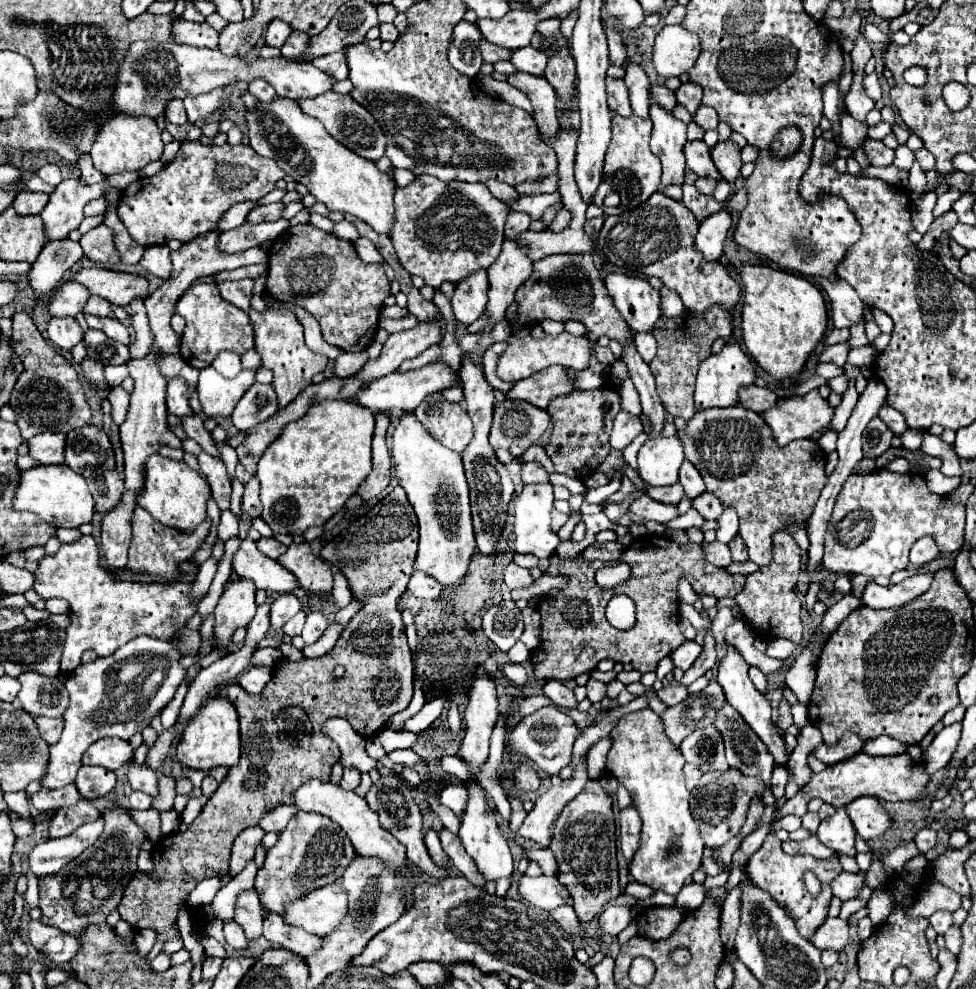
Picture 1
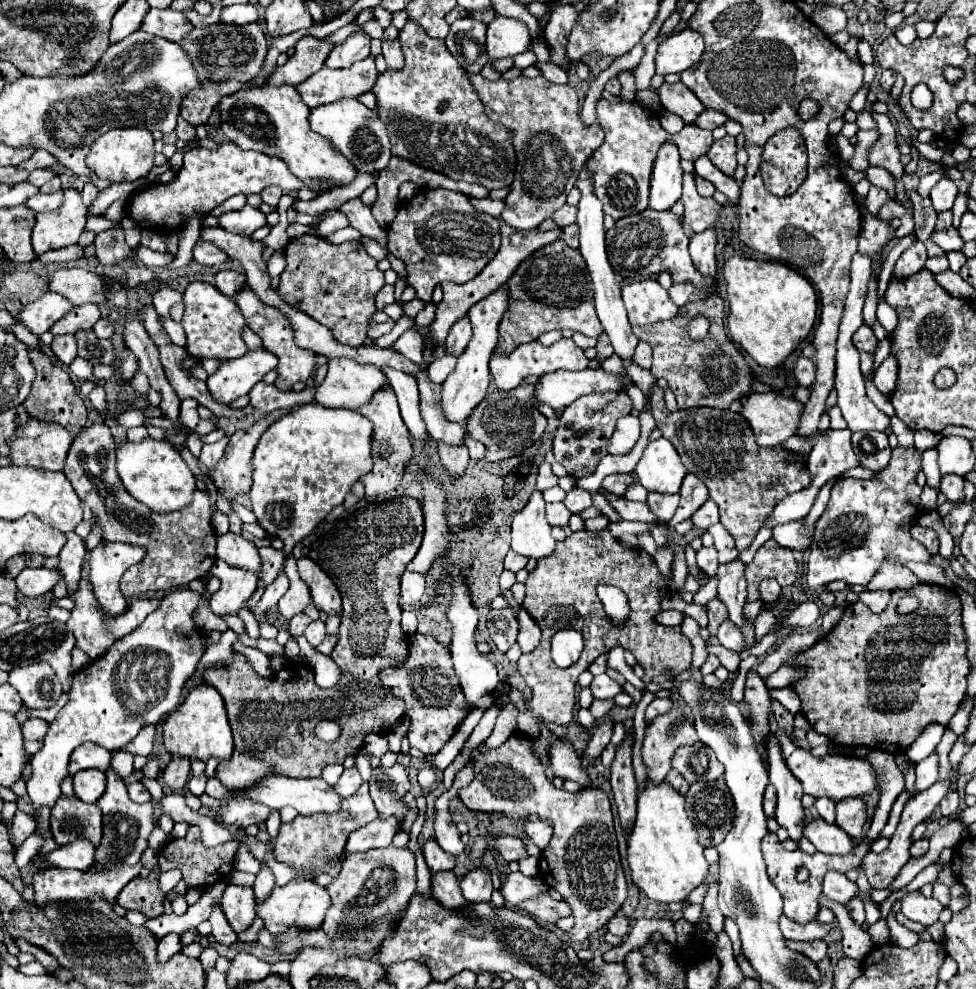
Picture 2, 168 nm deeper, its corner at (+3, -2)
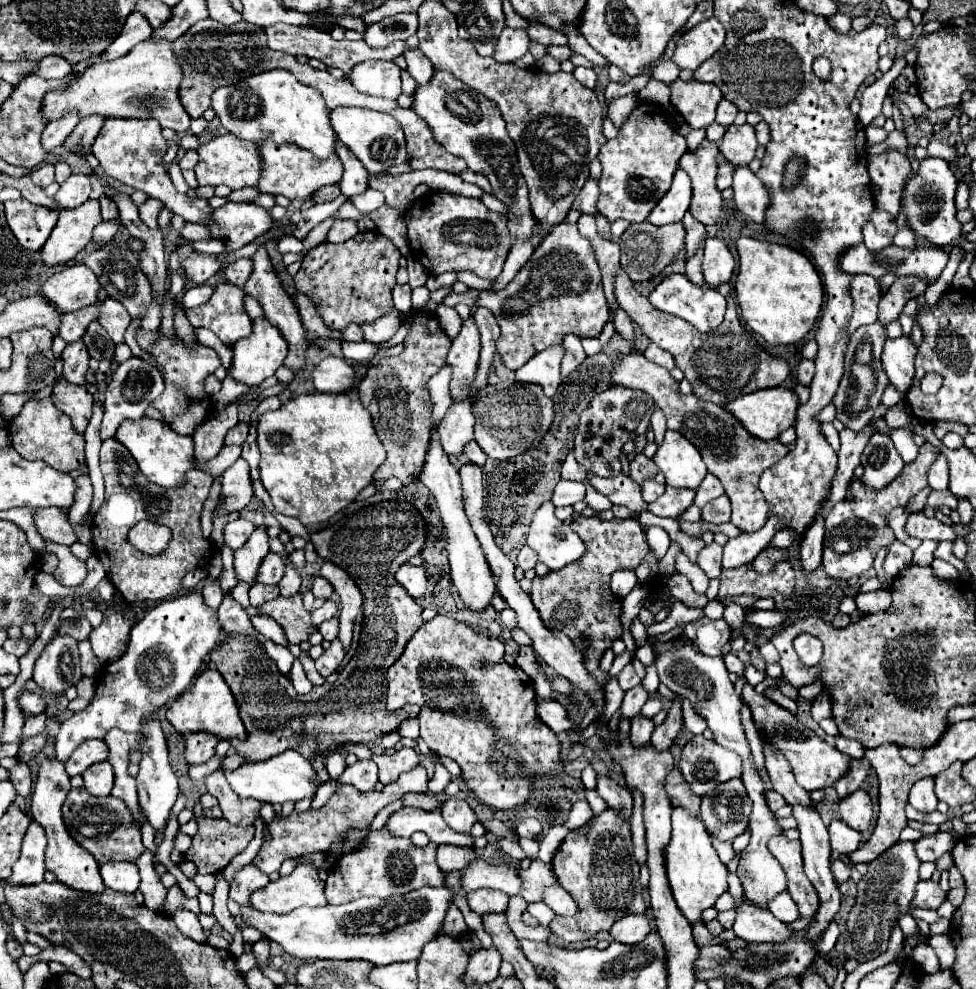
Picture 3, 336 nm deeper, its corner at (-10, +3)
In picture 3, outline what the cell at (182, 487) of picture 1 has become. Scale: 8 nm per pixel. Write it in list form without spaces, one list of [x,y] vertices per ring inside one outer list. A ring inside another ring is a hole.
[[[147,416],[139,418],[139,420],[123,420],[123,424],[119,424],[119,428],[115,432],[115,440],[119,440],[133,454],[141,472],[151,482],[155,482],[163,488],[177,488],[183,482],[185,472],[193,468],[193,464],[191,464],[193,438],[173,432],[171,426],[165,424],[163,420],[153,420]]]

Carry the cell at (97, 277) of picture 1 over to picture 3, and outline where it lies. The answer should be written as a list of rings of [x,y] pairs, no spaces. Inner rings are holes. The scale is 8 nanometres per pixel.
[[[75,264],[53,274],[39,290],[39,294],[53,304],[59,314],[67,314],[97,302],[99,294],[97,276],[85,266]]]

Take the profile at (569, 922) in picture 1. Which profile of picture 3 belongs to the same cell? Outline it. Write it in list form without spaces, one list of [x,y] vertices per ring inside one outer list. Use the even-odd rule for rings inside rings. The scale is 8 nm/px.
[[[533,860],[527,870],[523,870],[519,866],[517,872],[519,872],[519,878],[523,880],[523,888],[521,888],[519,894],[527,902],[539,902],[543,888],[549,886],[549,884],[555,884],[553,868],[549,864],[543,864],[541,860]]]

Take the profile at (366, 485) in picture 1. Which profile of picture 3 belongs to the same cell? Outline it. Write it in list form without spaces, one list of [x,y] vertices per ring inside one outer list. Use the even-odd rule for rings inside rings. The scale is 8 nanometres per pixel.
[[[413,310],[411,330],[405,336],[405,350],[399,356],[385,356],[375,362],[357,388],[361,404],[369,410],[379,440],[387,450],[387,460],[377,468],[375,480],[387,480],[391,476],[409,484],[419,478],[425,454],[431,440],[431,410],[427,380],[439,372],[445,364],[445,356],[451,348],[451,340],[439,326],[435,312]]]

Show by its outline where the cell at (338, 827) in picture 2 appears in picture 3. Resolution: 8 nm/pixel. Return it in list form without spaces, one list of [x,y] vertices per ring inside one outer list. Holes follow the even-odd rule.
[[[419,764],[415,770],[405,772],[403,776],[399,776],[399,780],[395,784],[383,786],[381,790],[359,792],[357,788],[351,788],[349,784],[343,784],[331,794],[327,804],[317,808],[317,810],[293,812],[289,816],[283,816],[281,812],[275,812],[273,822],[267,824],[267,830],[271,832],[271,840],[262,844],[252,864],[255,864],[262,872],[269,875],[278,871],[287,859],[307,856],[307,854],[315,854],[315,852],[327,852],[329,846],[335,840],[339,840],[347,828],[353,826],[353,828],[367,830],[367,826],[373,822],[375,814],[381,808],[385,808],[387,804],[391,804],[393,798],[399,800],[405,792],[425,792],[427,782],[429,782],[427,770]]]

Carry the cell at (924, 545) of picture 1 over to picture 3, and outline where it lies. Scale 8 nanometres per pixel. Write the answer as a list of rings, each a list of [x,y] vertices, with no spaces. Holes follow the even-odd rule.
[[[923,512],[909,514],[909,520],[905,524],[905,532],[919,540],[955,540],[955,532],[951,526],[945,526],[935,516],[929,518]]]

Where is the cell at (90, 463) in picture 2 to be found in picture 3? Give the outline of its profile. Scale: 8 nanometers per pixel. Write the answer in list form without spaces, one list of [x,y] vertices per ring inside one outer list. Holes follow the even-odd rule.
[[[115,438],[105,440],[101,446],[101,472],[105,476],[105,504],[93,516],[91,532],[93,550],[99,556],[107,578],[131,604],[175,596],[181,588],[181,578],[191,570],[205,568],[213,554],[213,544],[203,538],[199,522],[213,478],[191,468],[191,472],[187,472],[187,480],[183,480],[179,488],[159,488],[139,472],[131,452]],[[139,520],[153,520],[171,528],[171,542],[163,554],[147,556],[127,544],[127,532]]]

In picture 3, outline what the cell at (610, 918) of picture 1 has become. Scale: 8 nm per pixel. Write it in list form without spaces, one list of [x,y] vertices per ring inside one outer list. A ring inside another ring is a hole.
[[[627,914],[621,920],[617,920],[611,930],[609,938],[621,944],[639,944],[645,940],[645,936],[651,932],[651,926],[645,916],[641,914]]]

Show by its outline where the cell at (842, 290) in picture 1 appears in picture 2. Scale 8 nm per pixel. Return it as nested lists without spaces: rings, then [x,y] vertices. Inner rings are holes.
[[[860,325],[858,327],[858,331],[854,333],[854,337],[852,337],[852,343],[856,345],[856,349],[858,351],[866,351],[866,353],[874,353],[874,349],[876,349],[876,337],[874,337],[874,333],[872,333],[872,329],[868,327],[868,325]]]

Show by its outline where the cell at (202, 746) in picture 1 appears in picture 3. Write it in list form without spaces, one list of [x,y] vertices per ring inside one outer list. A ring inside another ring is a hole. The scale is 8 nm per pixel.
[[[207,668],[203,670],[197,680],[193,682],[193,686],[183,692],[183,696],[179,696],[179,700],[175,700],[169,708],[167,708],[167,720],[175,726],[175,730],[187,734],[187,732],[197,732],[197,730],[207,730],[211,734],[215,734],[217,738],[239,738],[239,740],[245,740],[247,734],[245,734],[245,728],[243,728],[243,722],[239,718],[239,710],[237,710],[237,704],[233,700],[233,694],[229,690],[229,686],[225,684],[223,676],[213,670],[213,668]]]

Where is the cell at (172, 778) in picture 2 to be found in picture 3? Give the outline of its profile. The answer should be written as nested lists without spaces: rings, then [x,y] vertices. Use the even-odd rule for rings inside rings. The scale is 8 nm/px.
[[[199,732],[199,736],[187,736],[185,742],[187,742],[187,748],[185,748],[187,762],[201,764],[215,754],[215,746],[219,740],[215,740],[215,736],[207,736],[207,732]]]

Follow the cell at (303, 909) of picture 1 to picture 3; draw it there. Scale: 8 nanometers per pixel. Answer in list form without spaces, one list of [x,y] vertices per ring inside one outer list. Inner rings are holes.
[[[299,864],[289,876],[279,876],[275,882],[269,882],[265,888],[259,888],[251,894],[251,906],[261,912],[287,914],[303,906],[325,906],[323,882],[317,876],[317,870],[305,864]]]

